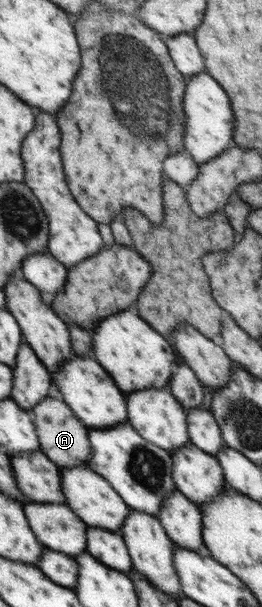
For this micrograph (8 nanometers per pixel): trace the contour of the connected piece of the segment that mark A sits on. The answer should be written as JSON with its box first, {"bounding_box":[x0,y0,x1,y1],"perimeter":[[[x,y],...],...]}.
{"bounding_box":[30,398,90,467],"perimeter":[[[50,398],[41,402],[30,411],[35,433],[38,439],[38,447],[55,463],[61,467],[85,466],[90,456],[89,442],[87,441],[87,427],[67,408],[65,402]]]}

